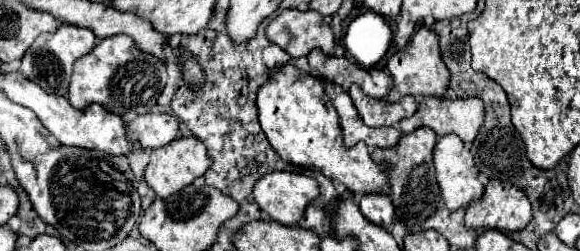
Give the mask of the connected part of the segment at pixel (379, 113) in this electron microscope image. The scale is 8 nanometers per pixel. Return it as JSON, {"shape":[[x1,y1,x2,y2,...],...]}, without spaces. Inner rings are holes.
{"shape":[[357,84,349,88,349,94,363,122,373,128,395,126,399,120,411,116,417,110,417,100,413,96,403,96,403,100,391,104,387,100,377,100,377,98,363,94,363,90]]}

